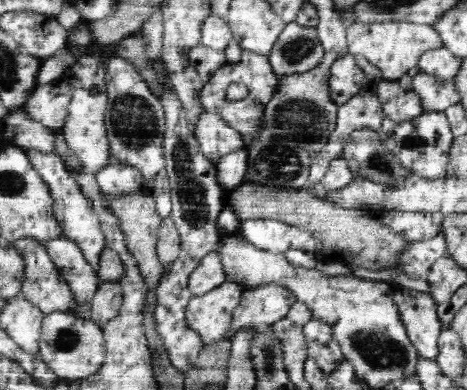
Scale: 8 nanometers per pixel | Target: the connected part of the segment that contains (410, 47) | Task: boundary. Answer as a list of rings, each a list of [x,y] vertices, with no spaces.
[[[352,23],[345,28],[347,55],[362,55],[366,61],[380,69],[382,80],[398,80],[407,74],[409,69],[417,66],[418,57],[428,49],[442,48],[434,28],[428,25],[414,25],[412,23],[376,23],[374,25],[360,25]]]

